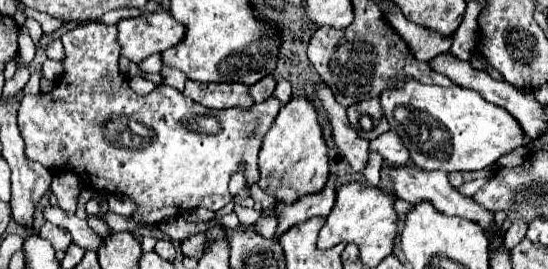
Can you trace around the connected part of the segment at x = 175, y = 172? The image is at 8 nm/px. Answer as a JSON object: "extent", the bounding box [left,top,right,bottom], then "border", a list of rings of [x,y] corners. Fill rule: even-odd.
{"extent":[18,22,282,222],"border":[[[90,22],[72,28],[62,36],[66,58],[58,86],[48,94],[26,94],[18,110],[18,128],[26,144],[26,156],[50,170],[62,168],[76,172],[76,176],[84,180],[88,180],[88,174],[106,174],[106,190],[110,194],[128,194],[138,204],[134,218],[144,222],[162,222],[194,208],[218,212],[232,202],[228,182],[234,172],[246,172],[246,180],[256,184],[260,178],[258,153],[264,132],[270,129],[282,102],[278,98],[268,98],[248,110],[208,110],[186,98],[176,88],[164,84],[148,96],[138,96],[128,86],[128,78],[118,70],[120,48],[116,34],[116,24],[106,26]]]}

